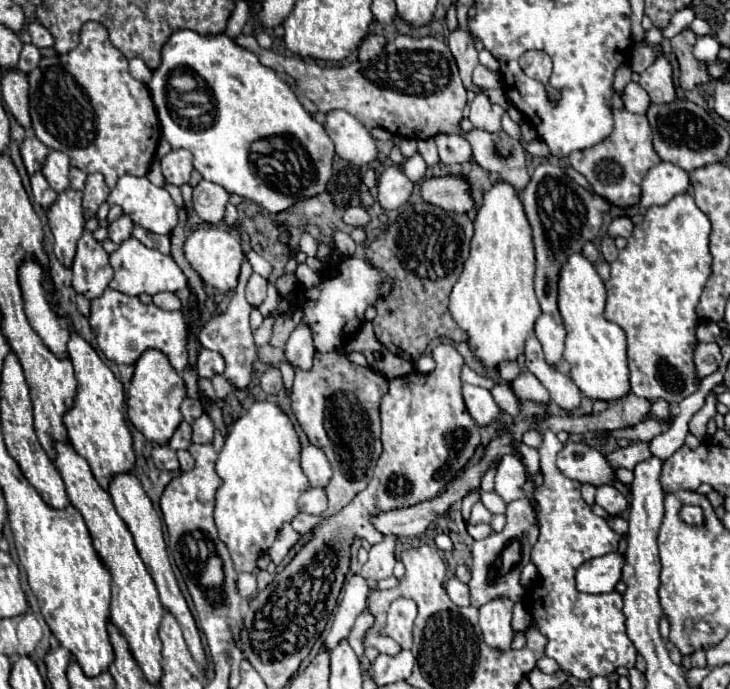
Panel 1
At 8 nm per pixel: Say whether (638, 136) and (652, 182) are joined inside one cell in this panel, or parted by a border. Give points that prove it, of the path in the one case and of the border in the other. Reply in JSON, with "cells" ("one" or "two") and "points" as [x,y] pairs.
{"cells":"two","points":[[625,209],[639,203],[643,177],[647,174],[647,171],[651,170],[651,167],[654,167],[662,160]]}

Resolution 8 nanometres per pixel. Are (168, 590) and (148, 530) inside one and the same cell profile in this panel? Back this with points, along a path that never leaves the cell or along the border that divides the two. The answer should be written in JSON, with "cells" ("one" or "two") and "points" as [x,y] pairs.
{"cells":"one","points":[[164,590]]}

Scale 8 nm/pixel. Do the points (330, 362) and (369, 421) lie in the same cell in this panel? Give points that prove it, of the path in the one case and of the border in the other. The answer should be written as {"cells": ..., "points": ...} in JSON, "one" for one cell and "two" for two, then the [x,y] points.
{"cells":"one","points":[[343,384]]}

